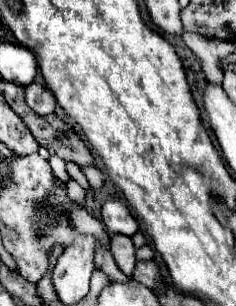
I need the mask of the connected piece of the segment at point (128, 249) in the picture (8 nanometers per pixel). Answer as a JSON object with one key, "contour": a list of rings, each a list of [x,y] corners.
{"contour":[[[113,236],[111,238],[111,252],[117,266],[129,276],[129,262],[137,262],[137,248],[133,246],[131,238],[127,236]]]}

